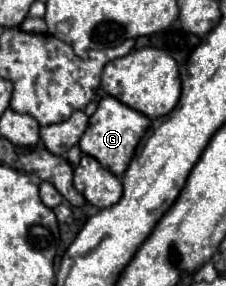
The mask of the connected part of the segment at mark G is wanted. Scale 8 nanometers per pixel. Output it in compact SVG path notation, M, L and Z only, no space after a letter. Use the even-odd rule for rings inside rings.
M106 96L104 100L100 100L96 112L90 116L88 128L84 132L84 136L80 138L80 150L88 156L94 156L104 168L108 166L110 172L114 172L116 176L122 176L130 164L130 158L140 142L140 138L144 136L144 132L150 126L150 118L128 108L126 104L118 102L112 96Z

